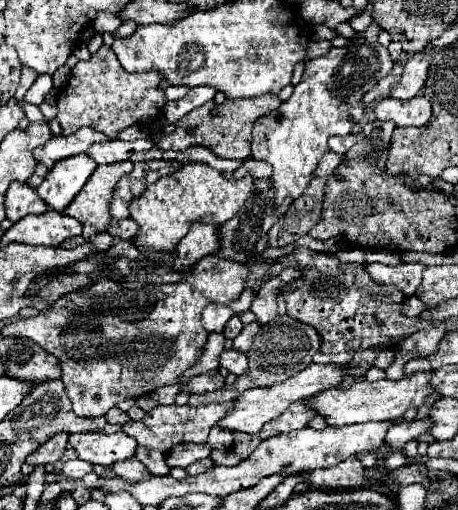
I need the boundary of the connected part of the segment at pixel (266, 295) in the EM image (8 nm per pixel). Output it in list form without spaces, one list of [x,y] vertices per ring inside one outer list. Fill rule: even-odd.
[[[286,268],[286,270],[282,270],[278,276],[274,276],[272,280],[268,280],[262,288],[260,288],[260,292],[258,292],[258,296],[252,300],[252,312],[256,314],[256,322],[262,326],[262,324],[266,324],[266,322],[270,322],[270,318],[274,318],[276,314],[278,314],[278,306],[276,306],[276,294],[278,294],[278,290],[284,286],[284,284],[288,284],[288,282],[292,282],[294,278],[300,278],[300,272],[298,270],[292,270],[292,268]]]

